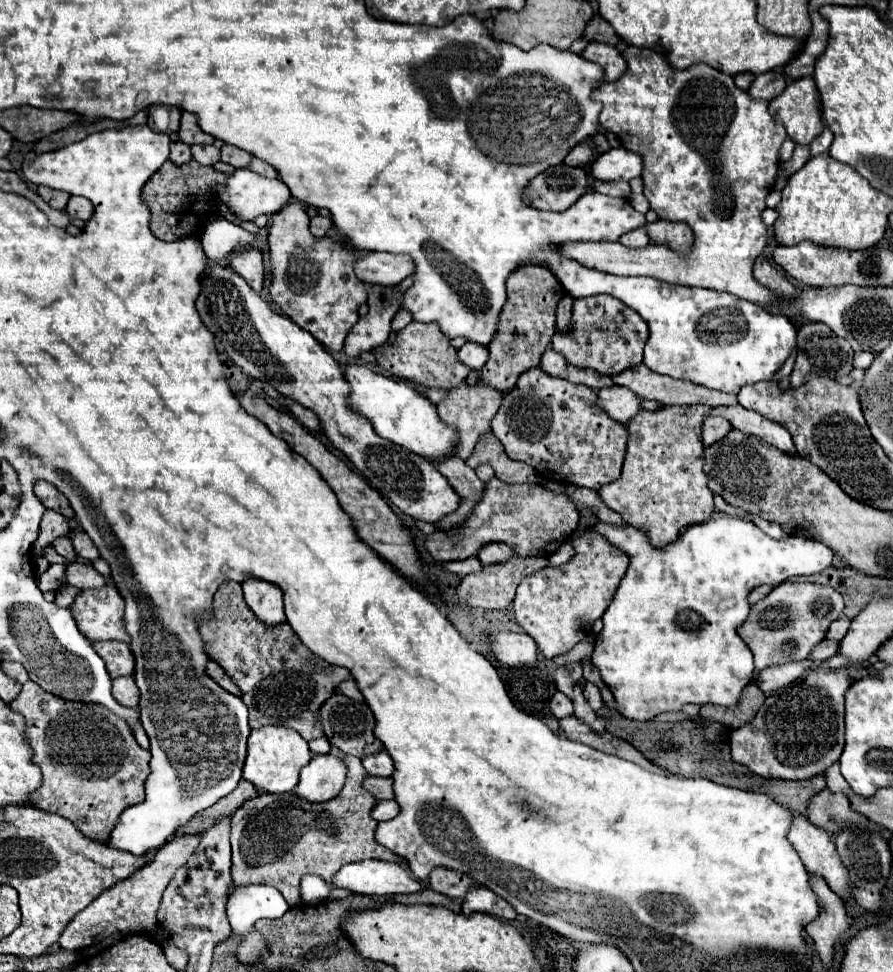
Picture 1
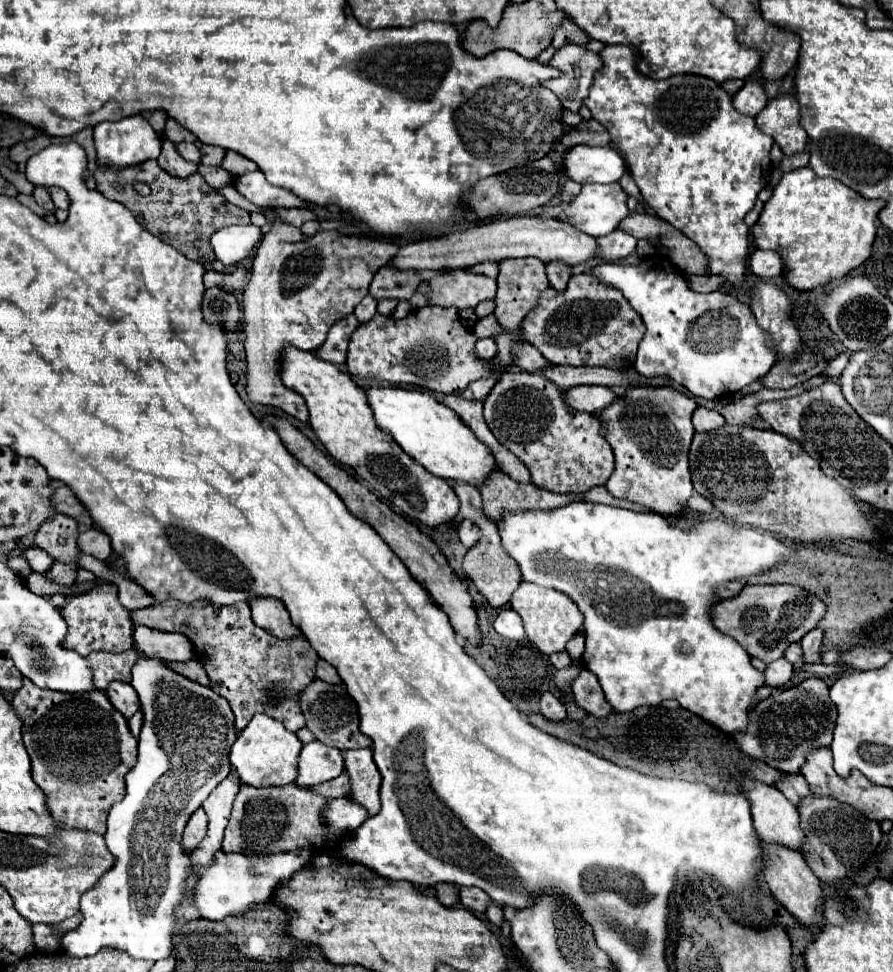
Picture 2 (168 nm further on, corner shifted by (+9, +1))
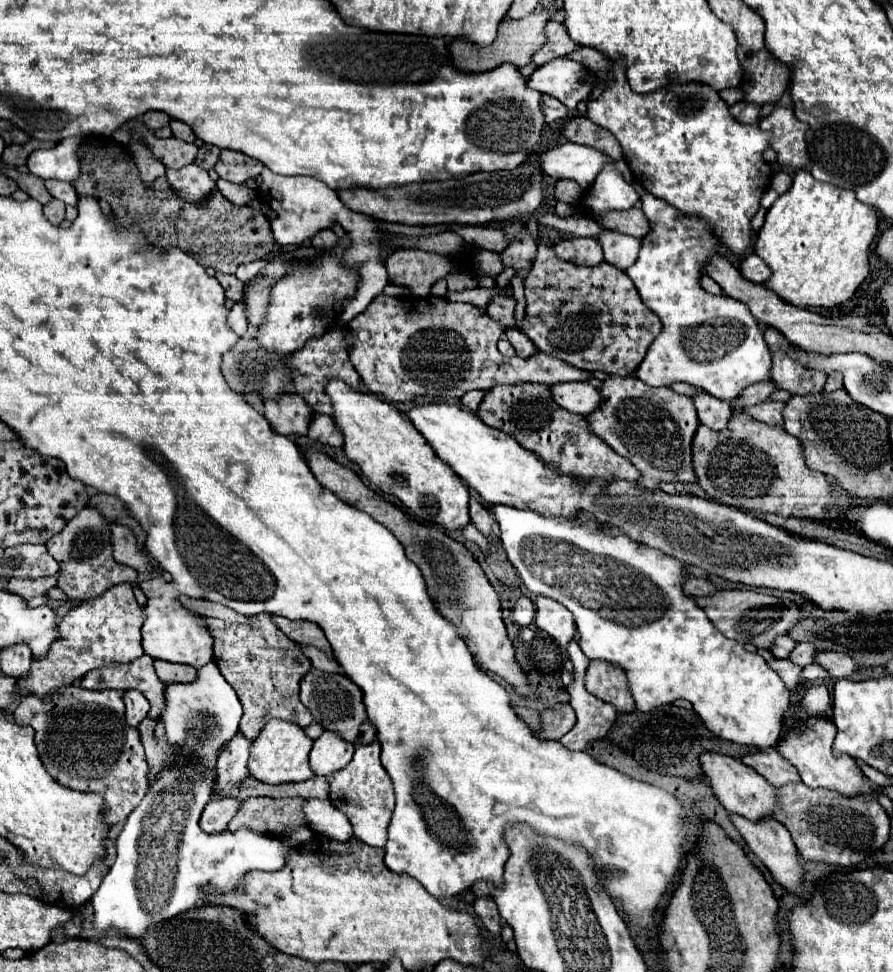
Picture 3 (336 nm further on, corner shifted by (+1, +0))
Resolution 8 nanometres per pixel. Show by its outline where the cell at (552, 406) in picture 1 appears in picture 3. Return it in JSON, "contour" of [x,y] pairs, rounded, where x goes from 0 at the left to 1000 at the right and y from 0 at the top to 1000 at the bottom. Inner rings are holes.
{"contour":[[[576,395],[553,397],[544,403],[535,428],[542,436],[562,442],[573,449],[582,459],[598,465],[609,477],[620,477],[629,490],[645,494],[712,494],[717,488],[705,473],[688,465],[674,451],[661,444],[658,432],[649,426],[641,426],[625,418],[614,397],[602,395]]]}

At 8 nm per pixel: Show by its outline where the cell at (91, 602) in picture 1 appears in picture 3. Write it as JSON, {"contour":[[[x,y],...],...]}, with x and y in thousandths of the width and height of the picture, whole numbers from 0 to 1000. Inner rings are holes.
{"contour":[[[130,601],[114,613],[94,617],[83,623],[65,642],[65,658],[56,665],[54,675],[47,681],[36,681],[34,693],[22,698],[20,704],[43,716],[56,714],[67,706],[83,704],[103,687],[116,685],[119,681],[148,681],[161,673],[157,646],[161,642],[161,628],[155,623],[148,601]]]}

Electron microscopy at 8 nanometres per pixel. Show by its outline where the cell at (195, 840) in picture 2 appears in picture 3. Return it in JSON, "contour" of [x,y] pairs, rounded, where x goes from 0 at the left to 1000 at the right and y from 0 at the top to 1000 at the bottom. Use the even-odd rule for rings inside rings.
{"contour":[[[237,821],[224,842],[224,852],[231,858],[246,858],[253,854],[255,846],[267,835],[269,825],[262,821]]]}

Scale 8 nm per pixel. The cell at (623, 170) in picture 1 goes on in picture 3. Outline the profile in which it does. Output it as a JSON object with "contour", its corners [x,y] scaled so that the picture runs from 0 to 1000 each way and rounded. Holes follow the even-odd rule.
{"contour":[[[634,146],[605,160],[607,175],[625,185],[643,185],[652,193],[661,193],[665,183],[679,173],[688,173],[697,179],[701,187],[708,187],[708,177],[699,165],[688,165],[661,150]]]}

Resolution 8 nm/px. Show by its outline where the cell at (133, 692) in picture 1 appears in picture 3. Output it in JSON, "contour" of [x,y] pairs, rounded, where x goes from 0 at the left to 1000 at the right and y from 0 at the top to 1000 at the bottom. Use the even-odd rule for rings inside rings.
{"contour":[[[141,710],[139,724],[141,724],[141,743],[146,743],[146,747],[155,747],[168,730],[168,724],[163,722],[163,716],[157,714],[157,710]]]}

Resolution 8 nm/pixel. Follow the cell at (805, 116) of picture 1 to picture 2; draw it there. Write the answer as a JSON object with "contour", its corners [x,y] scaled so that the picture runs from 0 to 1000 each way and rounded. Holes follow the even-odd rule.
{"contour":[[[889,98],[869,100],[847,118],[847,129],[862,139],[878,159],[891,159],[903,153],[905,139],[896,129],[896,108]]]}

